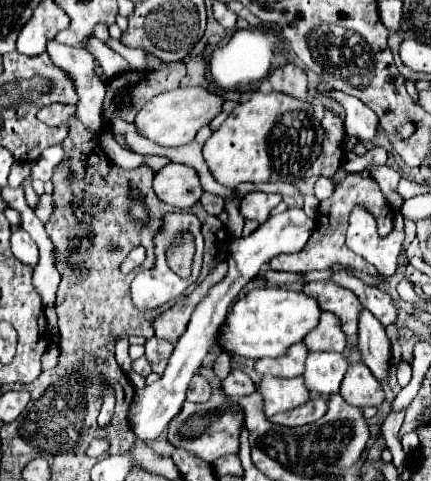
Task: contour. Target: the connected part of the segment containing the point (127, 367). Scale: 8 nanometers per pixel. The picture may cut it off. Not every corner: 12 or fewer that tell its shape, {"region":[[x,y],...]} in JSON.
{"region":[[116,340],[116,362],[126,374],[132,370],[128,340]]}

